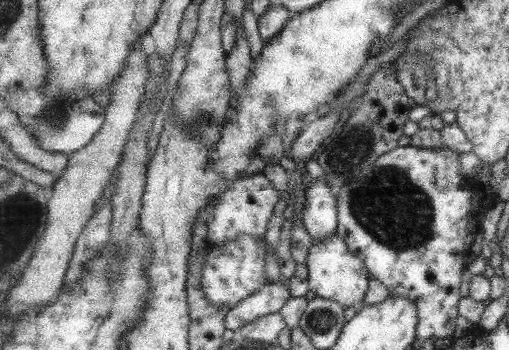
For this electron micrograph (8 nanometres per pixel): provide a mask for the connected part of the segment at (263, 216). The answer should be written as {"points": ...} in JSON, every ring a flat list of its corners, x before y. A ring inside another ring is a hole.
{"points":[[262,172,249,176,241,176,229,183,230,188,222,196,217,196,215,203,205,209,208,222,206,238,210,244,226,244,228,240,249,233,263,235,267,232,269,220,275,212,275,204,279,202,279,191,267,180]]}

